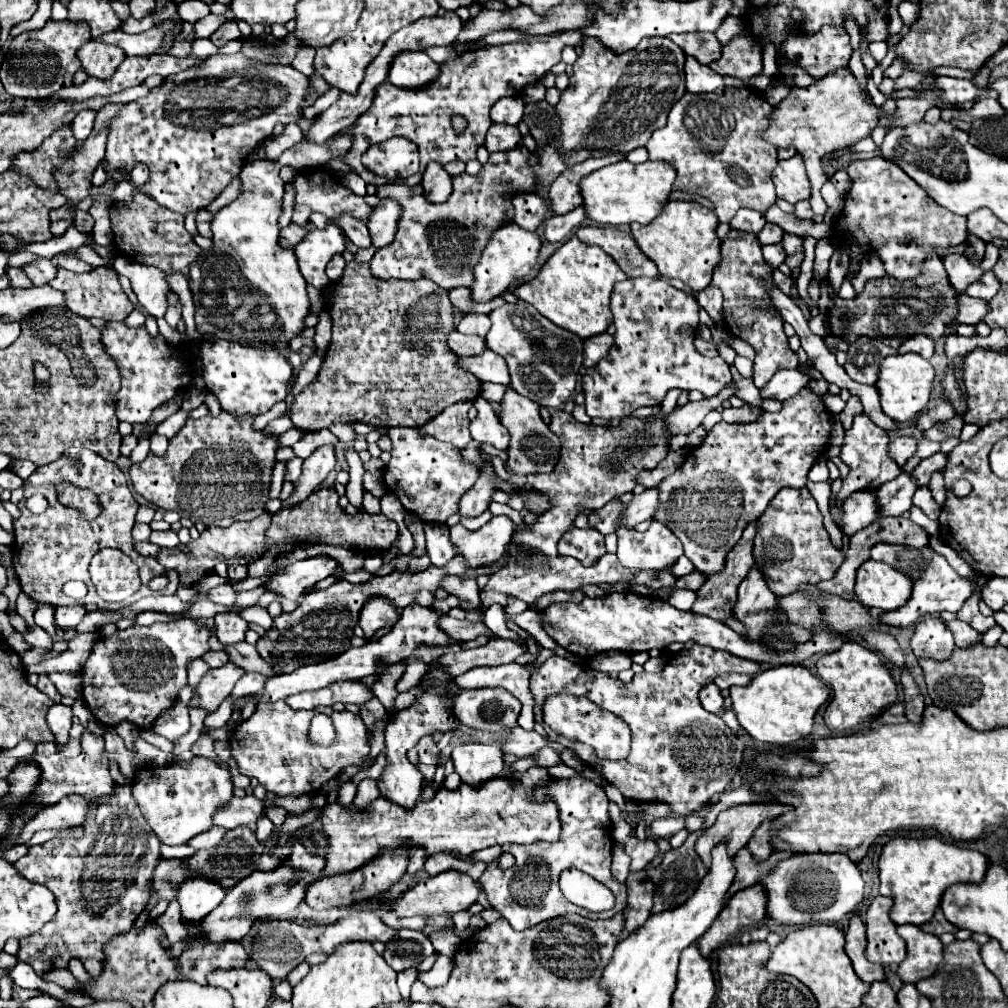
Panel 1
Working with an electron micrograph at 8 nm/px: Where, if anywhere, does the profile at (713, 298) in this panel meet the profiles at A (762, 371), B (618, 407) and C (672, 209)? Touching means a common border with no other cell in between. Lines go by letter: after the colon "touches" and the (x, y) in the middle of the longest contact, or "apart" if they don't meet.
A: touches (722, 301)
B: touches (697, 301)
C: touches (703, 289)

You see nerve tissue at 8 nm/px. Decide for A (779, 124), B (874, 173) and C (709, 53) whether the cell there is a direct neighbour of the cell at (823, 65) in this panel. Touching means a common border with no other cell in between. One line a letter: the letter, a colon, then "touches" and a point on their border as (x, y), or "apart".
A: touches (829, 73)
B: apart
C: apart

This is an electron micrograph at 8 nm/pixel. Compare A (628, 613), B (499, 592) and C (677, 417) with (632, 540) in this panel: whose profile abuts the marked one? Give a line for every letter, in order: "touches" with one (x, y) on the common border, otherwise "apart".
A: apart
B: touches (638, 569)
C: apart

